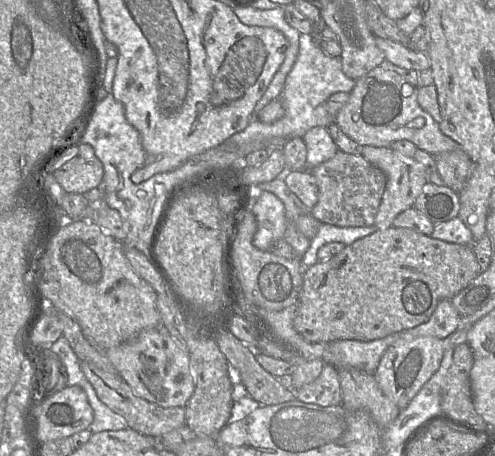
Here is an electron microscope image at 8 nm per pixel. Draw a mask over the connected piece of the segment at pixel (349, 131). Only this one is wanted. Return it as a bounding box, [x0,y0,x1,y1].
[335,65,461,156]

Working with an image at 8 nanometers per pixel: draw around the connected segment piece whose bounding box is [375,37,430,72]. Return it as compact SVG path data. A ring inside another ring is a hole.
M375 37L377 47L384 53L385 60L391 65L422 71L430 68L426 52L413 49L409 45L381 37Z

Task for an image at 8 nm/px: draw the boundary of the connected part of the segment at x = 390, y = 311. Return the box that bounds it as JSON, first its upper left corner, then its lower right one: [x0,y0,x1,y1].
[293,226,479,344]

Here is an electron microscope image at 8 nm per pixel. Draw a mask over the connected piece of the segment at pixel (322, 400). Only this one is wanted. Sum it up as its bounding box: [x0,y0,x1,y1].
[295,364,342,406]

